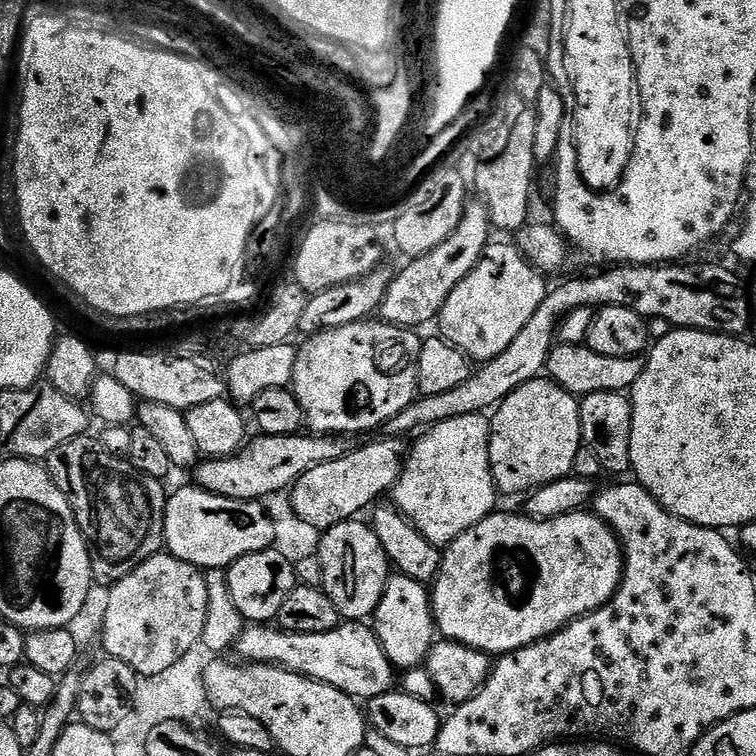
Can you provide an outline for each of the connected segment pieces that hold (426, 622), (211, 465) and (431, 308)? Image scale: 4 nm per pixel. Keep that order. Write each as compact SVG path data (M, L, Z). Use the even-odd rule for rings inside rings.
M389 575L388 585L382 594L382 602L378 602L376 607L374 631L393 668L407 670L421 667L427 661L432 645L438 639L429 589L421 581L409 576Z
M297 434L295 436L257 435L257 440L249 439L235 456L204 458L194 469L195 483L216 496L235 500L263 501L264 496L291 489L306 470L322 466L322 462L334 462L350 451L350 440L346 436L327 434Z
M472 198L464 205L464 213L458 222L458 228L440 246L434 246L426 254L409 259L408 265L397 276L388 281L386 298L380 303L379 319L385 324L396 324L400 328L419 329L419 324L428 324L439 317L442 306L446 306L446 298L450 298L450 290L474 270L474 266L482 258L484 248L490 243L488 231L494 225L488 216L488 208L479 199Z

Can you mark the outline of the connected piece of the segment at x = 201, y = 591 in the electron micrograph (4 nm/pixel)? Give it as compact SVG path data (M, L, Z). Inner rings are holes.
M167 554L151 556L126 578L107 589L104 648L109 657L126 662L137 677L163 677L203 638L208 590L205 573Z

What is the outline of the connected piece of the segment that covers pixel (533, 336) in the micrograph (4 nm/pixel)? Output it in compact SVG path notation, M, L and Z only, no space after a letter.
M679 263L667 264L617 264L605 267L597 276L580 276L577 280L568 280L551 289L547 298L534 310L534 318L522 326L518 338L498 354L498 358L485 360L473 371L471 376L462 382L462 386L454 386L454 390L446 390L446 394L434 394L433 396L420 396L413 400L402 414L390 418L384 423L382 432L388 438L405 438L404 436L427 430L434 424L441 424L450 418L462 418L462 414L474 414L475 412L487 413L495 409L497 404L509 396L518 386L537 379L548 367L548 355L552 353L558 340L558 325L570 310L579 308L605 308L606 306L626 306L626 310L634 310L634 314L645 318L664 318L672 324L673 329L696 328L700 332L718 332L722 336L739 337L752 324L752 300L744 289L744 284L728 268L680 268Z

